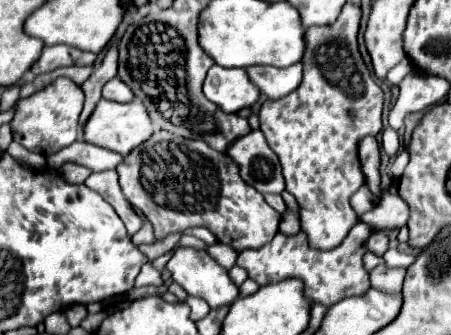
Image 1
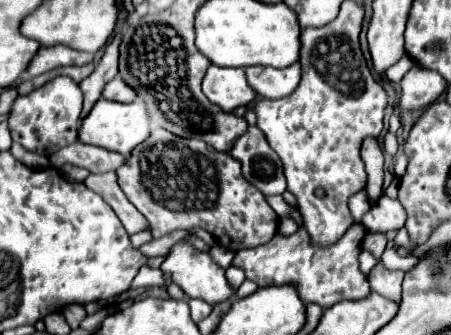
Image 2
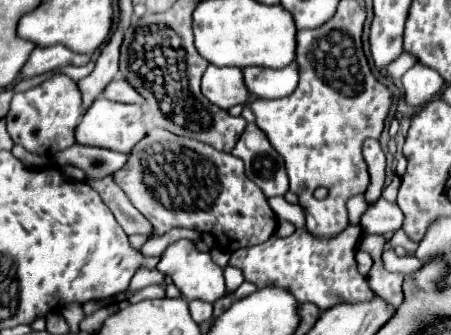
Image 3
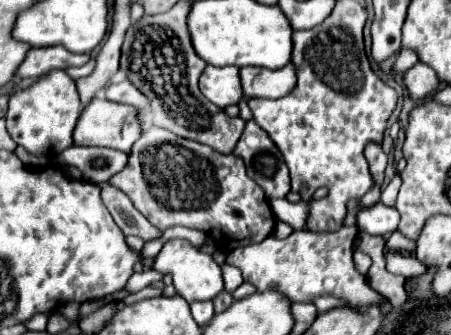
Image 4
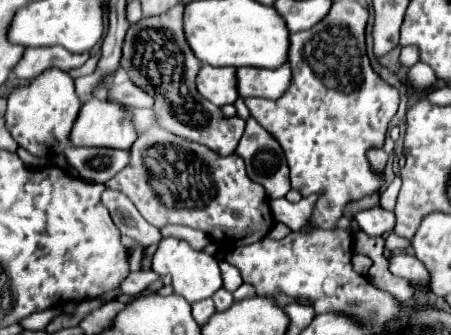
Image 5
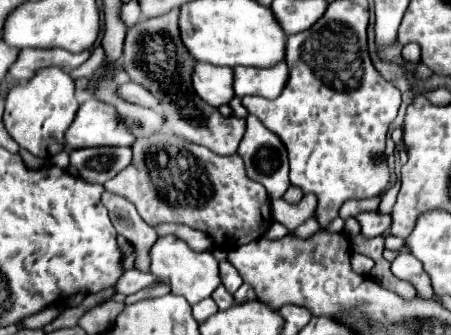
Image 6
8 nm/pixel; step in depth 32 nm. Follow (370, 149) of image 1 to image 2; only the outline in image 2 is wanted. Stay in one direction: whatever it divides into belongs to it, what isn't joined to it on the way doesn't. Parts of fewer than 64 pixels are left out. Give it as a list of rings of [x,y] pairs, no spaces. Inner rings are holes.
[[[376,138],[364,140],[362,160],[368,172],[368,198],[370,202],[376,202],[382,196],[382,182],[384,182],[384,152]]]

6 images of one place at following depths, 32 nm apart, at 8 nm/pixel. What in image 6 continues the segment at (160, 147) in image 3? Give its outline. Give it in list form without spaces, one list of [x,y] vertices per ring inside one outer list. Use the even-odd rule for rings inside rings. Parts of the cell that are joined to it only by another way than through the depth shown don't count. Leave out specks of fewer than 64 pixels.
[[[152,136],[152,140],[138,140],[134,144],[132,164],[124,168],[118,176],[108,180],[104,184],[104,190],[130,200],[136,206],[142,220],[146,220],[148,224],[160,224],[160,222],[186,224],[190,228],[206,232],[218,244],[218,248],[240,246],[258,240],[272,224],[268,192],[262,184],[246,176],[244,162],[240,160],[238,154],[218,156],[208,148],[192,142],[184,142],[178,136]]]

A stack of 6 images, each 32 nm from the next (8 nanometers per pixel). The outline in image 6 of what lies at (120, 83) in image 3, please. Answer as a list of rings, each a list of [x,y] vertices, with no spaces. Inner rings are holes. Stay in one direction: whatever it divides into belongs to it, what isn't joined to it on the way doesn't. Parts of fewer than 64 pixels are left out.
[[[126,82],[124,88],[120,88],[120,96],[124,96],[124,100],[134,100],[136,104],[140,106],[148,106],[148,108],[156,108],[160,106],[158,104],[158,98],[154,98],[154,94],[150,94],[148,90],[144,90],[140,84],[136,82]]]

